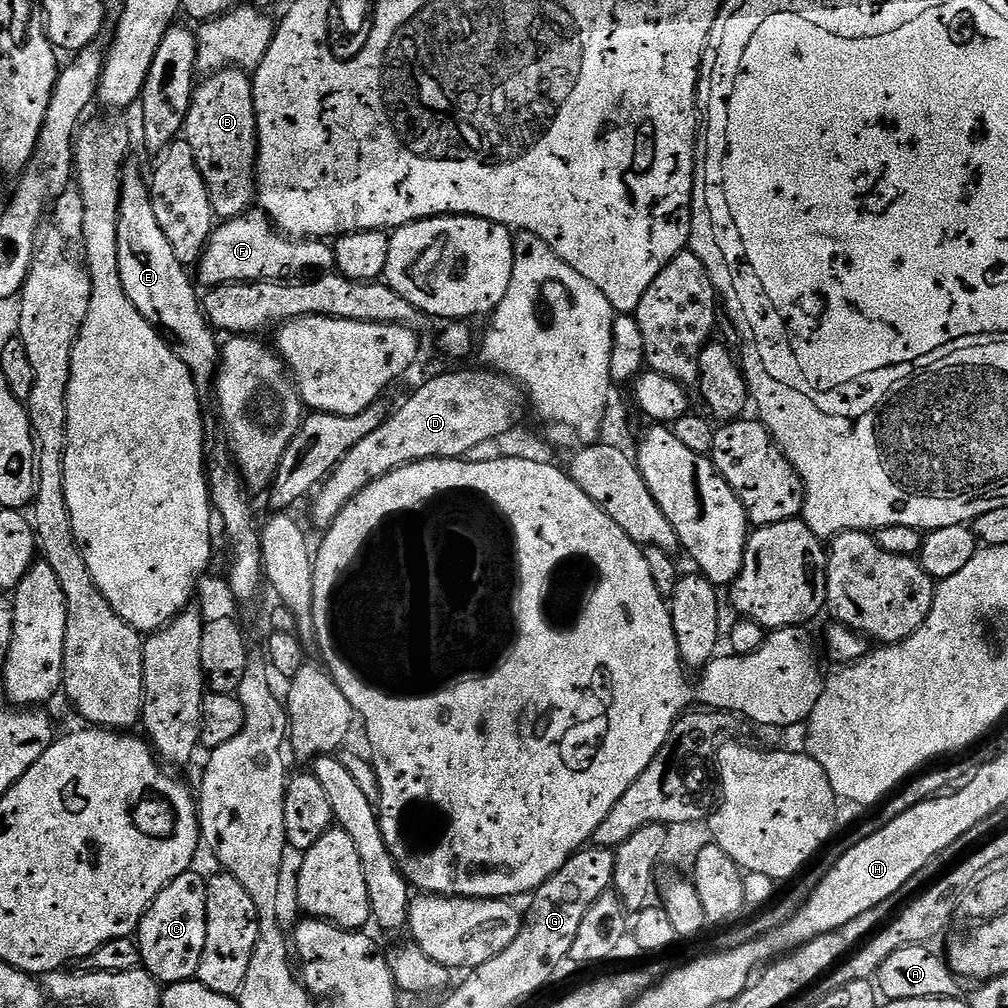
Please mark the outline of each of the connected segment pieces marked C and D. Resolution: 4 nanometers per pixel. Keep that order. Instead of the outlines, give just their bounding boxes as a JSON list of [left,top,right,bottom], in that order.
[[140,871,208,985],[312,372,526,530]]

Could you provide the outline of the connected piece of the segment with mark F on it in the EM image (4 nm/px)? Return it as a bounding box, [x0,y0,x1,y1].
[198,210,336,286]

